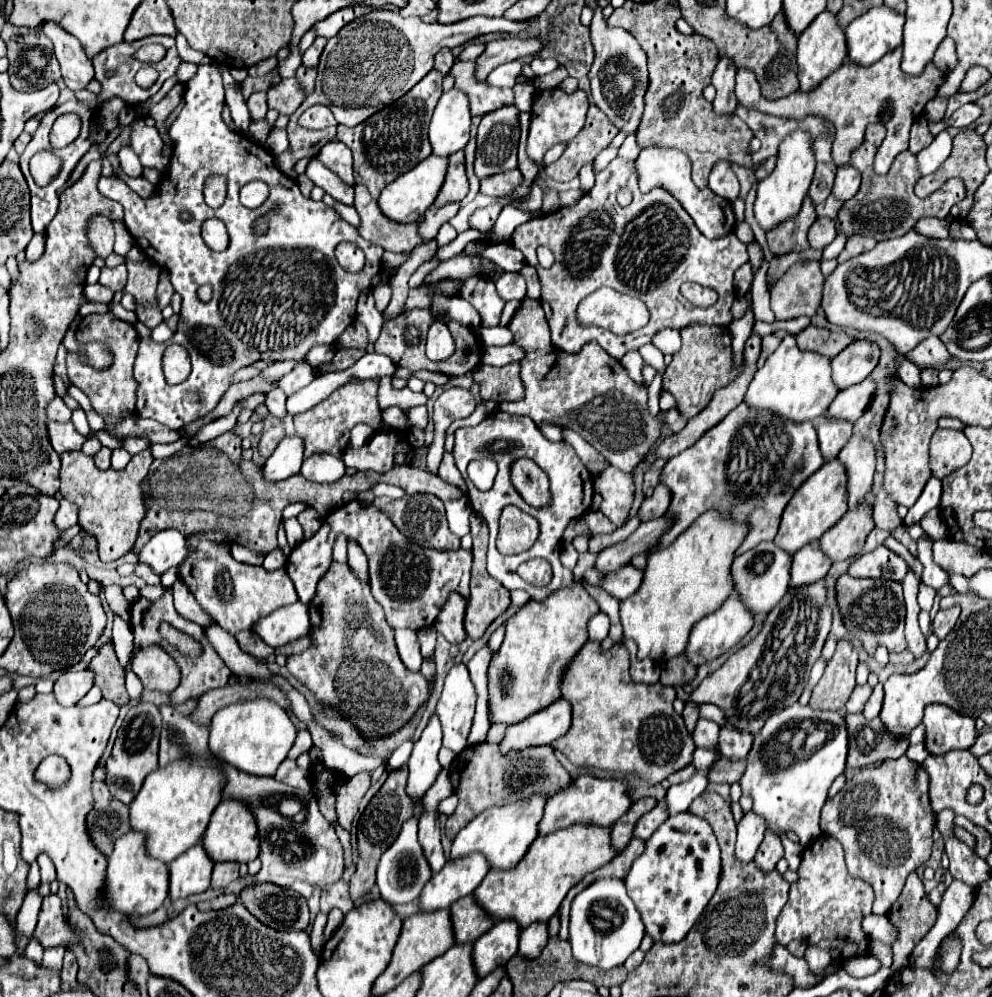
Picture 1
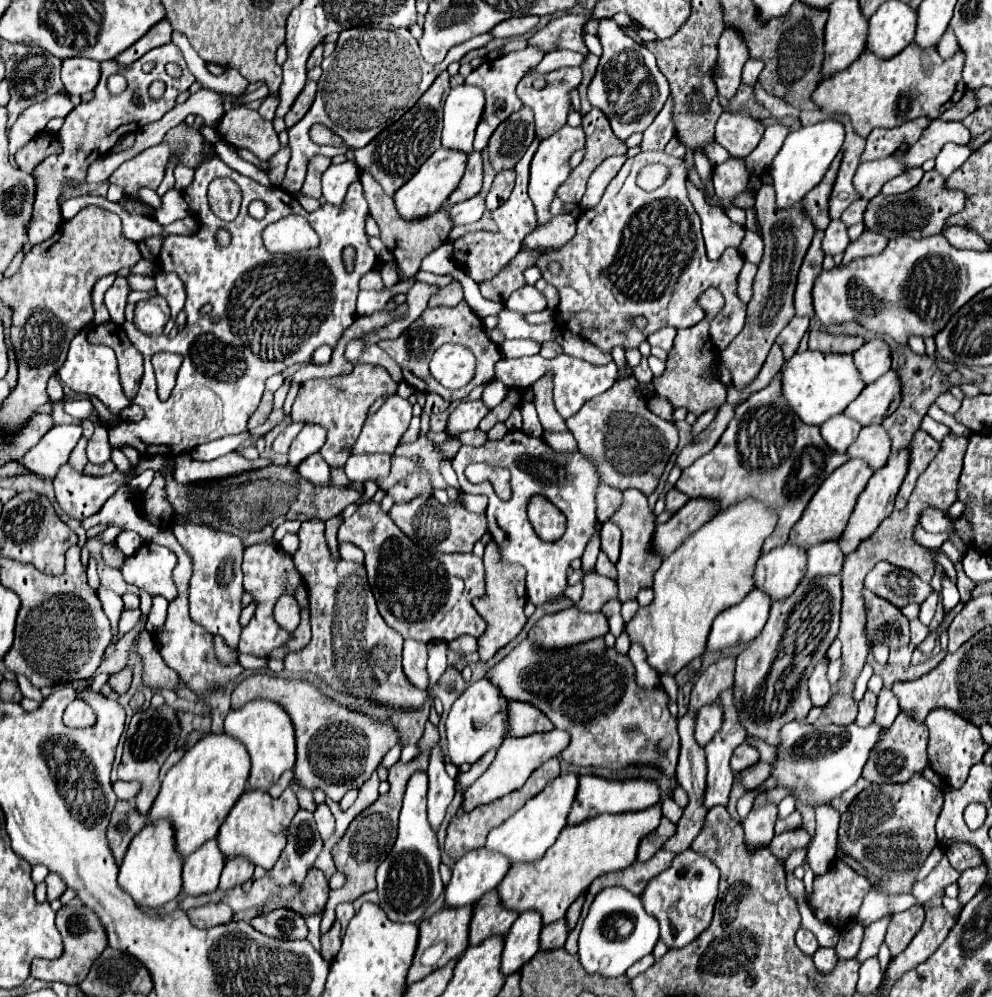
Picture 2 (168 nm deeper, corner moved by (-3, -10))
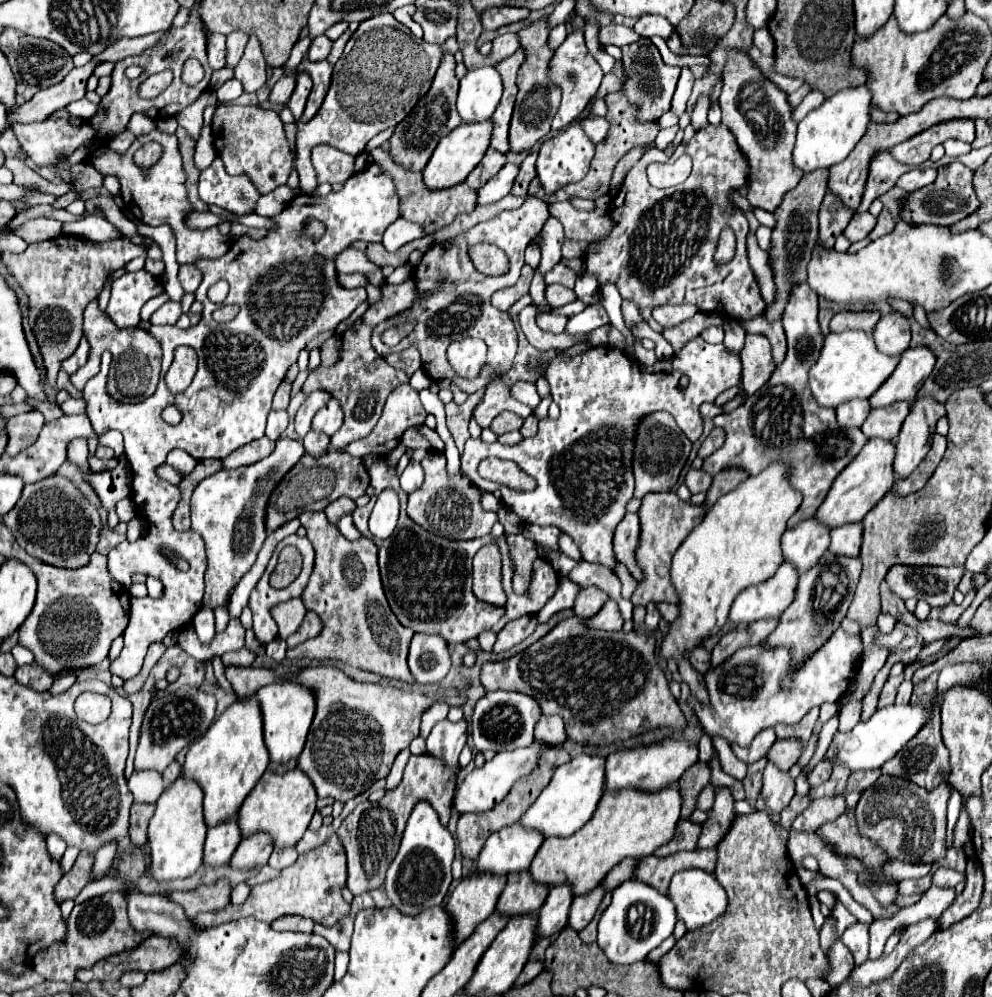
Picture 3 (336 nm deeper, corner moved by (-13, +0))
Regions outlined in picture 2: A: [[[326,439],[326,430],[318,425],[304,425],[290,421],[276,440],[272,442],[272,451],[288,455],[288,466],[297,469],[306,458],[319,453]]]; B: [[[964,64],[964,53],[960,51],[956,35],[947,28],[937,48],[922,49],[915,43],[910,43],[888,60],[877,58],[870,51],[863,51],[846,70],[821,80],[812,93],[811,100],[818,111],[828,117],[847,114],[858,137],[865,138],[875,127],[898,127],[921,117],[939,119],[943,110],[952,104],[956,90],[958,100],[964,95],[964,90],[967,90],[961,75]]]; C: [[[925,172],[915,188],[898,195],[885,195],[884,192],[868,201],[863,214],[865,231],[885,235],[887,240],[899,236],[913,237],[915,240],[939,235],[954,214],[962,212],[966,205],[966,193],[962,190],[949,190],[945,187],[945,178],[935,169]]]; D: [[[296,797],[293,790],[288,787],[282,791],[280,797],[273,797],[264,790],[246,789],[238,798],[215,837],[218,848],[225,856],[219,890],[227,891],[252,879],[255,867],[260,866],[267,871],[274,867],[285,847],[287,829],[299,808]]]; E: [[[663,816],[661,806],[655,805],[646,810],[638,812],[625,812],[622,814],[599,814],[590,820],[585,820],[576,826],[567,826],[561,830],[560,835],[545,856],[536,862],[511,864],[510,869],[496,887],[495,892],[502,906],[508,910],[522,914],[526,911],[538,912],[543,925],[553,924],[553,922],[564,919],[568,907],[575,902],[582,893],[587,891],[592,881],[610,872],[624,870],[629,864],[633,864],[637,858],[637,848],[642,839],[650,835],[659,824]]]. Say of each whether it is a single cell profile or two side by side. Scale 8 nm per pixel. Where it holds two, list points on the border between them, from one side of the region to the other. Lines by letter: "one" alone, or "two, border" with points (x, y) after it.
A: two, border (304, 425), (289, 445), (287, 452)
B: two, border (937, 48), (937, 53), (943, 59), (952, 57), (959, 51)
C: one
D: two, border (225, 859), (242, 855), (255, 866)
E: one

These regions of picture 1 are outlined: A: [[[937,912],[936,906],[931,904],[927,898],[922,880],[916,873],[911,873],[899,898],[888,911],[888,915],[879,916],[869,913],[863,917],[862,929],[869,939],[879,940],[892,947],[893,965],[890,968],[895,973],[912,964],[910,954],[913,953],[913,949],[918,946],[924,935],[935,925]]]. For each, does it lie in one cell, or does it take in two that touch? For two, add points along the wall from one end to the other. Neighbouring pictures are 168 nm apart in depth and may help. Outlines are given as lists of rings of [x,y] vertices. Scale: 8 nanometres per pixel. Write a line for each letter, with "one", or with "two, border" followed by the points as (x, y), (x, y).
A: two, border (888, 915), (887, 920), (895, 929), (895, 936), (891, 942), (892, 946)

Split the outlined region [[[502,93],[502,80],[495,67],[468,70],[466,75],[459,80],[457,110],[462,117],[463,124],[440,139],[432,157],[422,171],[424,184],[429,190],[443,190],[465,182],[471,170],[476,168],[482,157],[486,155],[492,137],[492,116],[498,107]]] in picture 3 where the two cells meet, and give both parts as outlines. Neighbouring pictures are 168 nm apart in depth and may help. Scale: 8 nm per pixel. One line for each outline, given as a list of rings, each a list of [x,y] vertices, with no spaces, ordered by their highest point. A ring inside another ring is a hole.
[[[495,67],[468,70],[459,80],[457,94],[457,110],[463,123],[482,122],[491,118],[502,93],[502,80]]]
[[[491,117],[482,122],[460,124],[458,128],[451,130],[450,134],[440,139],[432,157],[422,171],[424,184],[429,190],[443,190],[465,182],[471,170],[476,168],[482,157],[486,155],[491,143],[492,130],[493,121]]]

